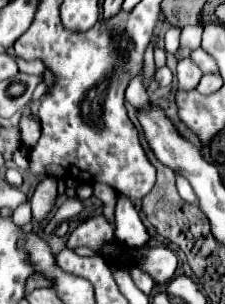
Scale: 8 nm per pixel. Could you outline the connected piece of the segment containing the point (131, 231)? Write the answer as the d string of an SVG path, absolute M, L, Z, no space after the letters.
M117 195L117 207L115 207L115 241L119 245L137 249L137 247L149 247L149 233L145 229L145 225L141 223L139 213L135 211L133 203L123 197Z

